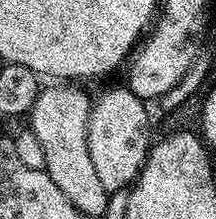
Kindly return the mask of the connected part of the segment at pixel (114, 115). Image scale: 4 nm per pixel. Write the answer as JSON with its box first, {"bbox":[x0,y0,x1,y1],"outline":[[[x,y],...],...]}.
{"bbox":[87,84,153,192],"outline":[[[120,84],[112,90],[104,92],[100,98],[94,99],[91,108],[91,119],[87,122],[87,139],[89,140],[89,157],[93,160],[93,169],[101,180],[101,185],[108,192],[113,190],[127,190],[138,178],[147,160],[147,151],[153,145],[151,138],[151,118],[147,115],[148,103],[140,99],[126,85]]]}

